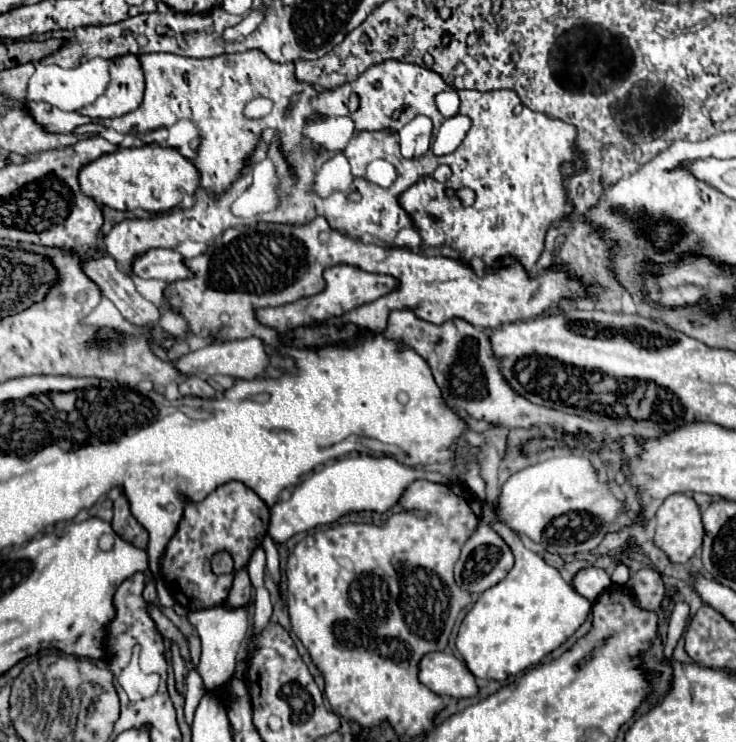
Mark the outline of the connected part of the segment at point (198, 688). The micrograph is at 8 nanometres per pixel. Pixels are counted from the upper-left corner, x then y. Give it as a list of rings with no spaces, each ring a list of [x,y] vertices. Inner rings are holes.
[[[191,670],[187,674],[187,692],[185,692],[185,720],[187,720],[187,724],[193,722],[195,708],[199,704],[199,700],[203,698],[203,694],[205,694],[205,686],[201,682],[201,676],[197,674],[197,670]]]

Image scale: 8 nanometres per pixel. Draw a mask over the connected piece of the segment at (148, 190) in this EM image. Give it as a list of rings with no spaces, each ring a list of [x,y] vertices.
[[[141,146],[141,148],[117,148],[111,154],[103,154],[79,170],[81,192],[93,198],[99,206],[115,210],[143,208],[147,212],[161,212],[177,206],[183,200],[183,192],[193,196],[199,188],[197,168],[183,158],[177,150],[165,146]]]

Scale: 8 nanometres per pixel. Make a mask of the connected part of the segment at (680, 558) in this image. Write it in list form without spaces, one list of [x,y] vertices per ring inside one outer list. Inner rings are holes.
[[[671,494],[669,498],[665,498],[665,502],[659,506],[657,514],[655,514],[657,526],[655,526],[655,536],[653,542],[657,548],[661,548],[667,558],[671,562],[687,562],[695,550],[701,548],[703,542],[703,522],[701,522],[701,512],[699,506],[695,504],[693,498],[685,496],[685,494]]]

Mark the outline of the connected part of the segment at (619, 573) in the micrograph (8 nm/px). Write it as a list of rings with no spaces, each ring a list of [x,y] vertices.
[[[617,562],[617,564],[615,564],[615,570],[613,570],[613,574],[611,574],[611,580],[613,580],[613,584],[625,586],[627,580],[629,580],[629,566],[623,564],[623,562]]]

